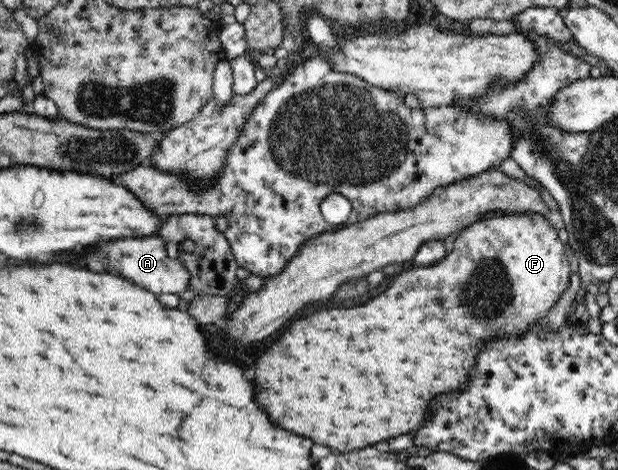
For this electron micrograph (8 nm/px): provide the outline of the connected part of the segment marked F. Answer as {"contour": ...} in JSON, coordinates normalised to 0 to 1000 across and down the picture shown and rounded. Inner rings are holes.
{"contour":[[[804,455],[778,466],[743,496],[733,534],[720,551],[697,566],[670,566],[660,577],[646,574],[633,606],[617,628],[595,638],[591,649],[568,657],[516,657],[497,666],[494,674],[474,679],[458,704],[458,713],[439,730],[413,772],[409,806],[413,823],[419,823],[419,857],[432,866],[432,883],[439,883],[439,891],[445,891],[445,900],[451,900],[451,909],[458,909],[461,917],[497,926],[500,934],[506,934],[506,943],[529,947],[537,960],[552,966],[665,921],[681,909],[688,891],[691,849],[697,853],[714,836],[735,834],[749,823],[761,785],[769,779],[769,764],[775,760],[778,745],[785,743],[788,728],[814,715],[841,715],[901,645],[901,636],[921,613],[924,574],[914,534],[916,526],[905,509],[903,489],[888,477],[887,466],[830,455]]]}

